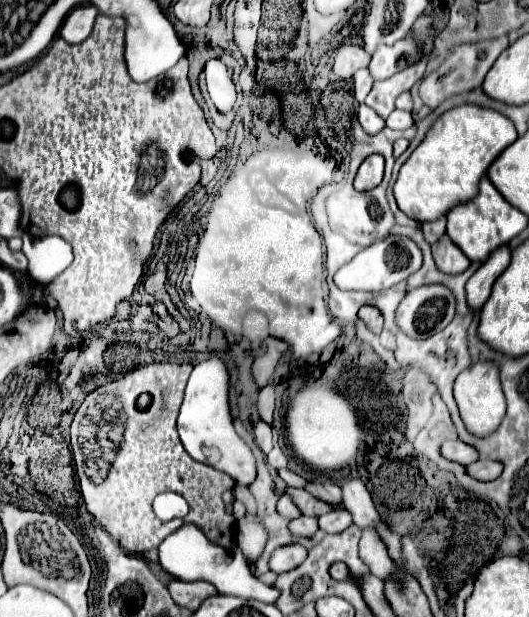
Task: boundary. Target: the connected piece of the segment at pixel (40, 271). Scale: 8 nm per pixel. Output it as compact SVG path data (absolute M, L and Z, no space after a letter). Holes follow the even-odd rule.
M23 235L22 239L24 239L22 253L28 257L28 274L38 283L44 283L44 281L50 283L74 261L72 245L64 241L62 237ZM60 239L62 239L64 249L60 249Z

